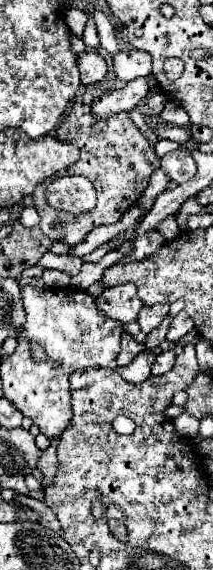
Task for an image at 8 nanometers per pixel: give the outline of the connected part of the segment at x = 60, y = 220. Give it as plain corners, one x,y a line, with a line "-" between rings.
92,85
84,91
84,95
78,95
74,105
72,105
72,111
70,115
66,115
62,119
62,125
58,127
56,131
56,137
60,141
66,141
66,143
74,143
78,149
80,149
80,161
70,165
68,169
56,173
56,175
82,175
86,179
92,181
96,193
98,193
98,205
96,209
92,209
90,213
84,213
84,215
78,215
78,217
72,217
68,213
60,213
56,209
52,209
48,203
46,203
46,197
44,197
44,191
46,187
50,185
50,179
42,181
36,191
32,193
34,197
34,207
40,215
40,229
56,239
60,235
64,235
64,243
68,245
78,245
80,241
84,241
84,237
92,231
92,227
96,225
110,225
110,223
116,223
120,221
120,217
138,203
138,199
142,197
142,193
146,191
148,187
148,181
150,181
150,175
154,173
154,169
160,167
160,159
156,157
150,141
142,135
142,131
134,125
134,121
130,119
128,113
118,113
118,115
110,115
108,119
96,119
92,113
90,113
90,103
98,97
106,93
104,85

